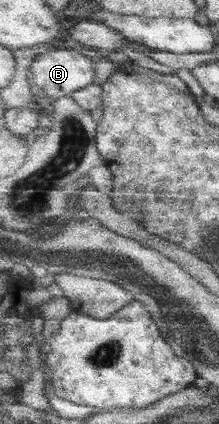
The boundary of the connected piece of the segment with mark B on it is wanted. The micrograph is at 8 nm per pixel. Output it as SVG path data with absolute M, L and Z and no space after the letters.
M64 47L36 57L30 71L32 84L41 90L41 95L59 99L94 84L97 77L97 67L90 57Z

